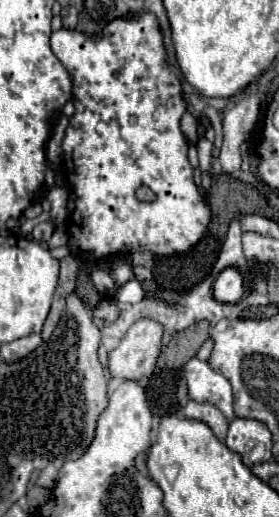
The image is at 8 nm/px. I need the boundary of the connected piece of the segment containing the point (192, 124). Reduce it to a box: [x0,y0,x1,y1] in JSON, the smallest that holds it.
[180,112,198,144]

